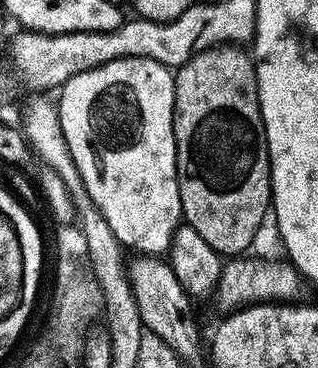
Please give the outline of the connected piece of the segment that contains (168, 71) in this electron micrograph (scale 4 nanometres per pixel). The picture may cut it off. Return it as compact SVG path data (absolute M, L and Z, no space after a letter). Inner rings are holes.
M122 58L114 62L106 62L106 66L98 66L94 70L74 74L74 78L67 80L58 92L62 134L66 138L66 146L70 146L70 158L74 158L74 166L78 166L78 174L82 174L82 182L86 182L86 190L90 194L90 198L98 206L102 218L106 218L106 222L110 222L110 230L114 230L118 242L125 249L133 248L133 253L136 254L159 257L161 254L167 253L169 245L172 244L172 235L182 223L180 183L176 177L176 143L172 129L175 85L173 69L166 67L165 64L159 64L150 58Z

